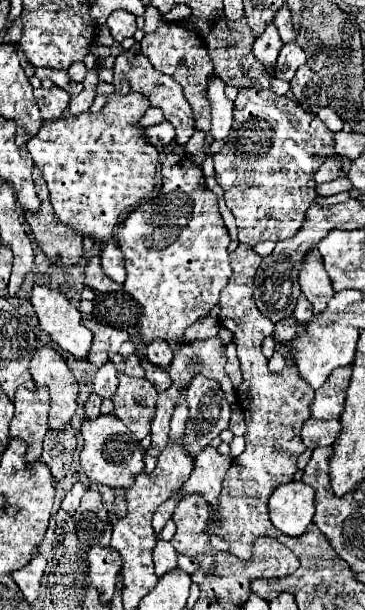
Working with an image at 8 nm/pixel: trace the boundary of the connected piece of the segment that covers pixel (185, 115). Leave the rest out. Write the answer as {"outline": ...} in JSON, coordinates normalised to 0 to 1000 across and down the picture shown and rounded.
{"outline":[[[340,84],[334,90],[318,93],[318,107],[312,107],[312,146],[323,152],[334,152],[334,156],[351,156],[351,152],[367,152],[367,149],[395,152],[411,162],[416,175],[438,175],[449,182],[455,198],[466,198],[477,205],[477,211],[482,211],[482,234],[504,238],[526,225],[526,218],[532,218],[526,179],[521,179],[521,172],[515,172],[493,139],[471,126],[427,116],[416,110],[416,103],[405,100],[405,93],[395,93],[389,87],[378,87],[378,84]]]}

